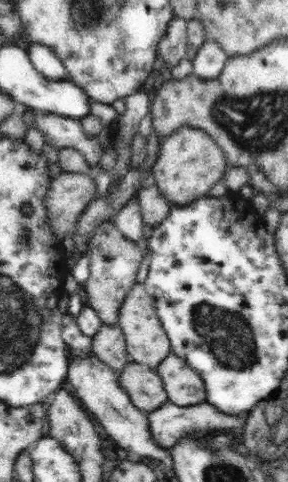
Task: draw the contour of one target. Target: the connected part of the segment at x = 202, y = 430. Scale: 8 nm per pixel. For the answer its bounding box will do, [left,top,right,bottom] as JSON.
[148,401,247,448]

